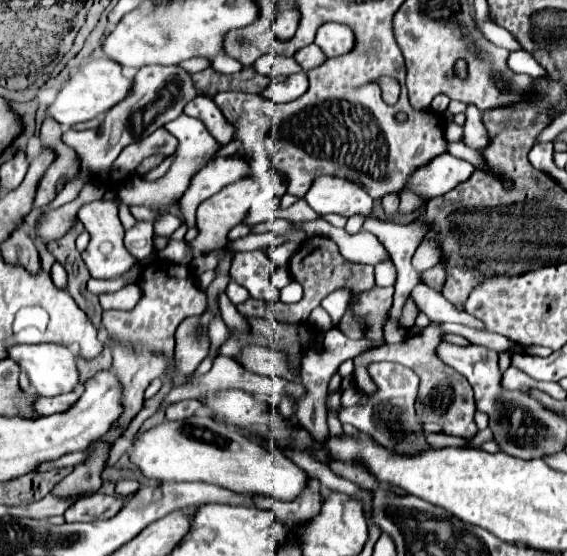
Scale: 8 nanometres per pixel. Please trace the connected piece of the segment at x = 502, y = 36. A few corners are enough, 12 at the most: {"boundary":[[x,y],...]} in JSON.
{"boundary":[[477,21],[487,41],[509,51],[521,49],[511,33],[489,21]]}

